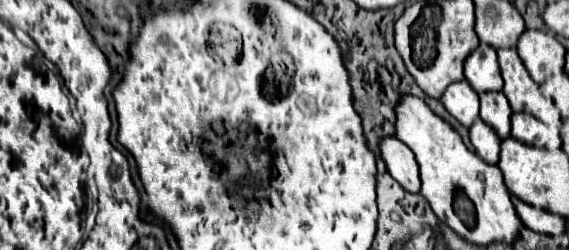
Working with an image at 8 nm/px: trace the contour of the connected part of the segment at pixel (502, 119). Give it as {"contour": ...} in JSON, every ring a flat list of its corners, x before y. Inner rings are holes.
{"contour":[[502,92,480,94,480,118,492,126,500,140,510,136,510,116,512,110]]}

